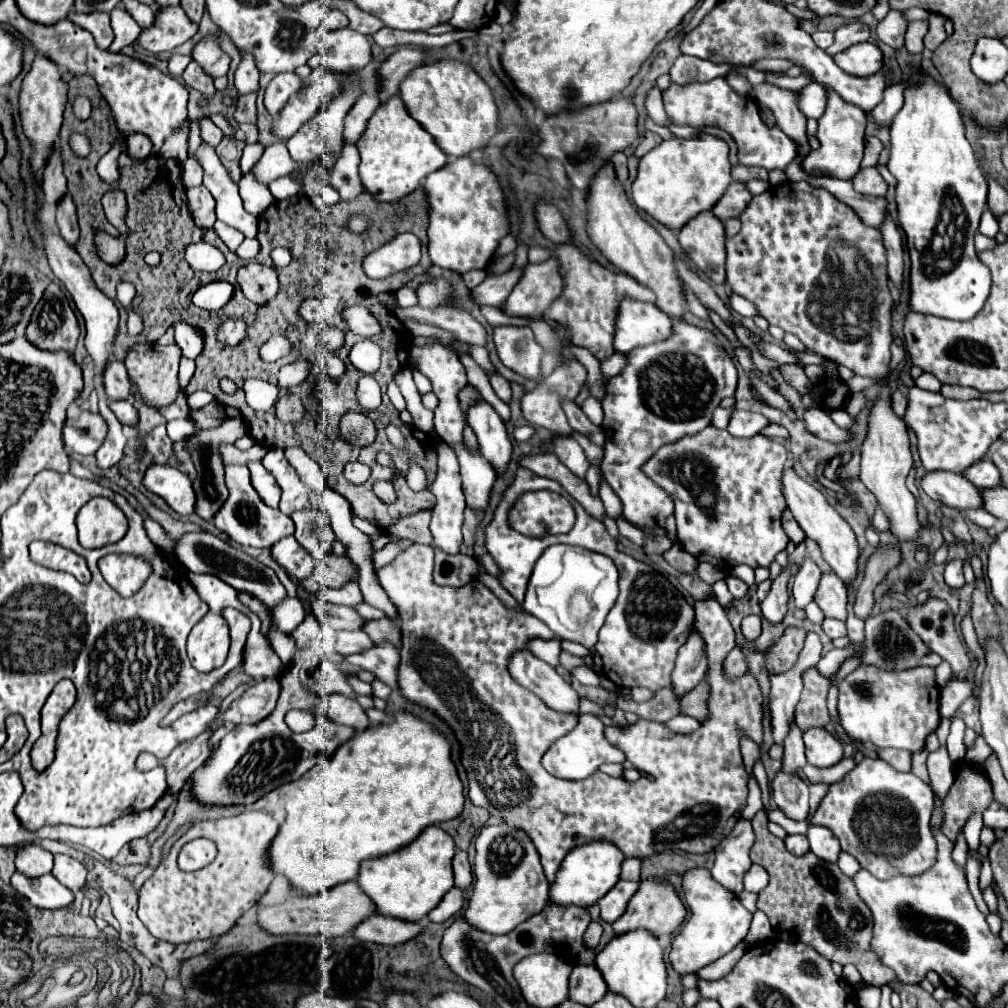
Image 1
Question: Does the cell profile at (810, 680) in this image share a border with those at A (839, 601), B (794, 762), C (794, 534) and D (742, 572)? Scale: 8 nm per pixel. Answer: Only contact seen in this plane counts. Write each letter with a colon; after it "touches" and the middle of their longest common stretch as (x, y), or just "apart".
A: apart
B: touches (797, 724)
C: apart
D: apart

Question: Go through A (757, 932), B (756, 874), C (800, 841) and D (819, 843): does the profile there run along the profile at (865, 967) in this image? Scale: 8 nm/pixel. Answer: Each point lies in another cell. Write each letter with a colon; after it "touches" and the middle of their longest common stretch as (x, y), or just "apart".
A: touches (768, 918)
B: touches (767, 873)
C: touches (791, 852)
D: touches (821, 858)

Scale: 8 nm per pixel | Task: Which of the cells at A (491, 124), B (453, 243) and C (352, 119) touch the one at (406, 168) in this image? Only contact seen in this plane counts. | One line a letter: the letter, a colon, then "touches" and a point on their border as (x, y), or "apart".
A: touches (421, 125)
B: touches (431, 173)
C: touches (367, 124)

